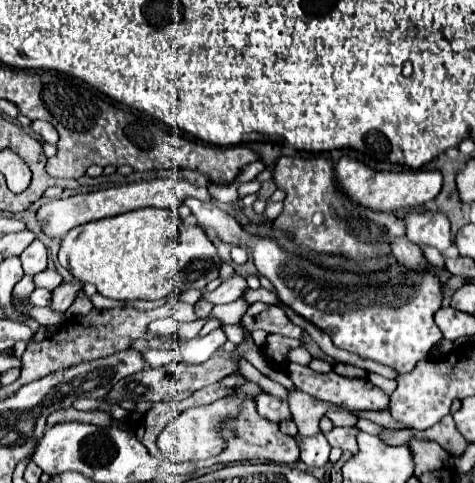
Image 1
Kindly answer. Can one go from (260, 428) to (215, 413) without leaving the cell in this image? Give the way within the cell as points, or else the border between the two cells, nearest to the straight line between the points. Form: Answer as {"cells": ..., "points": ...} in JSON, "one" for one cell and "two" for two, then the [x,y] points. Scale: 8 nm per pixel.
{"cells":"two","points":[[225,446],[225,438],[220,433],[221,423],[228,418],[235,418],[235,415],[240,413],[241,401],[244,401],[245,397],[255,399]]}

